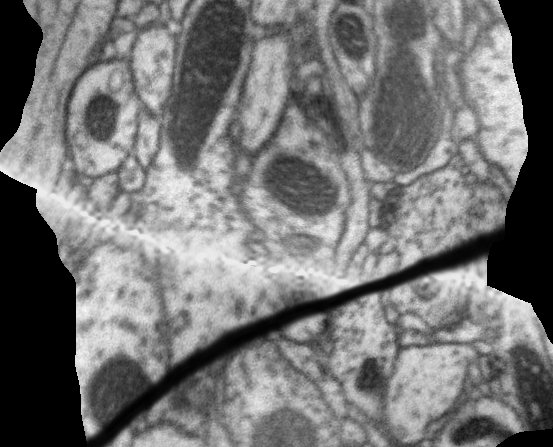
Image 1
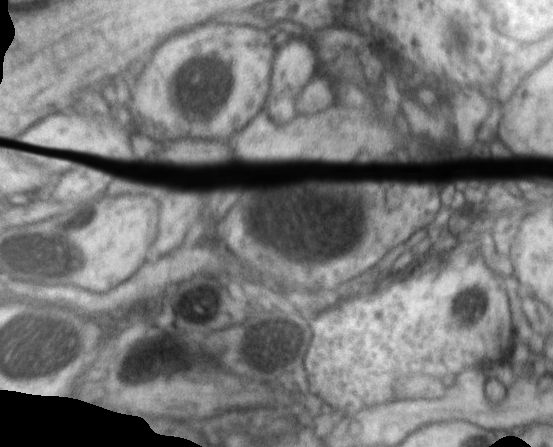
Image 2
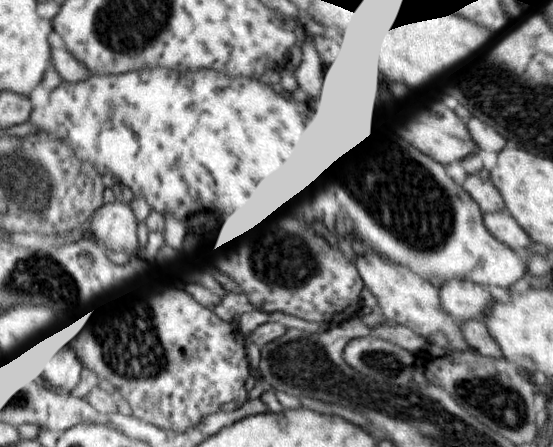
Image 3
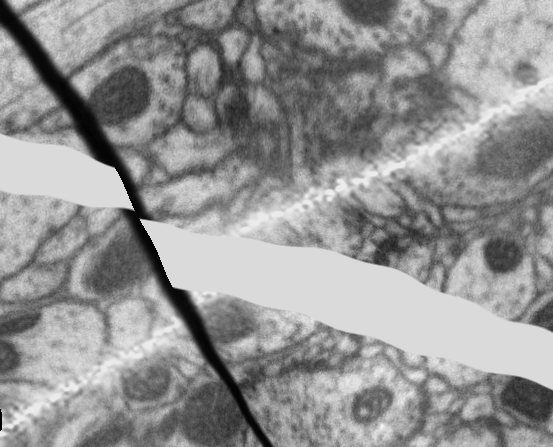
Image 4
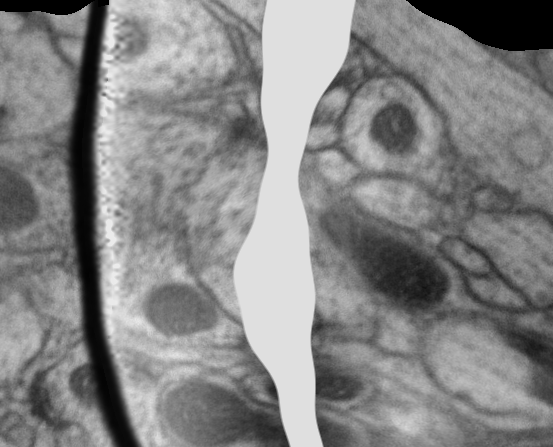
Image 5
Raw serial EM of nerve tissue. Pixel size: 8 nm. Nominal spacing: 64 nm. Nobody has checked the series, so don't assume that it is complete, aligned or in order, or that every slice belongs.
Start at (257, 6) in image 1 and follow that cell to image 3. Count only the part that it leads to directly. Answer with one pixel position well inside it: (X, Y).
(462, 301)

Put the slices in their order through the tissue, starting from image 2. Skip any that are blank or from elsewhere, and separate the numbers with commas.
2, 4, 5, 1, 3

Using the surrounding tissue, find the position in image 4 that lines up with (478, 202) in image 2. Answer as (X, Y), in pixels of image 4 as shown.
(402, 237)

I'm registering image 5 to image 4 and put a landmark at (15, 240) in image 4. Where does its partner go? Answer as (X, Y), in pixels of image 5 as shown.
(512, 253)

